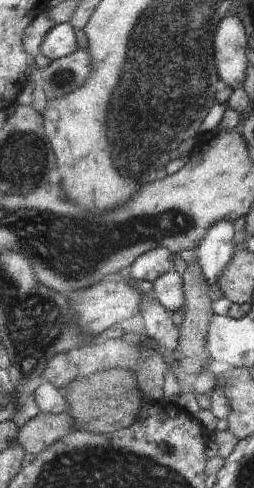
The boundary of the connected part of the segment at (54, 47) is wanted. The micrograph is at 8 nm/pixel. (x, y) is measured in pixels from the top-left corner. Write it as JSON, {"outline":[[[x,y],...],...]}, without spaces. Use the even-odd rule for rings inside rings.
{"outline":[[[70,22],[68,24],[56,25],[48,33],[48,37],[44,41],[42,54],[56,62],[78,53],[80,51],[80,47],[78,47],[78,33],[74,29],[74,25],[71,25]]]}

